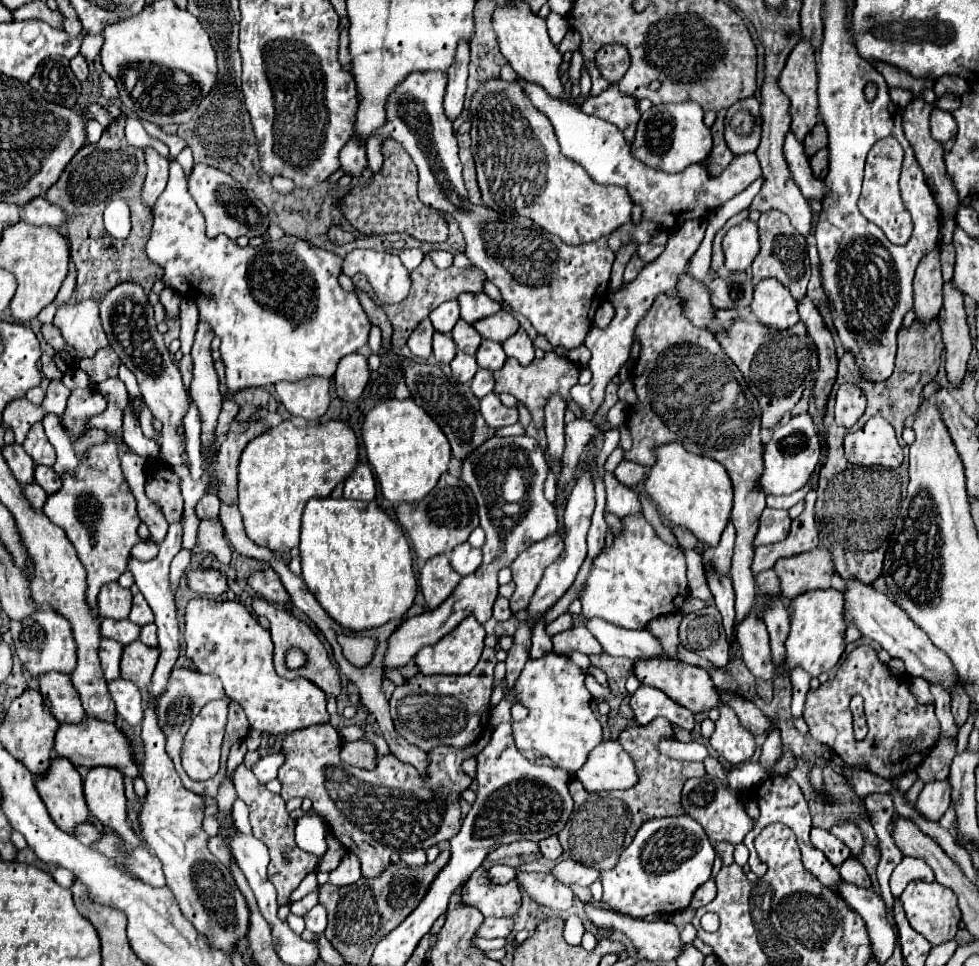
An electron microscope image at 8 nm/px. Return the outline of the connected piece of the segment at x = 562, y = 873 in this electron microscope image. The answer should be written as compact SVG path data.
M564 859L562 863L558 863L554 867L552 875L566 885L574 885L574 883L576 885L592 885L600 877L600 871L594 867L586 867L582 863L576 863L574 859Z

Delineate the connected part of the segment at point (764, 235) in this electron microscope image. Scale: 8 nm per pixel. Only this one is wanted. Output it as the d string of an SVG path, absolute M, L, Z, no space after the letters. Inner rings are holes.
M782 211L762 213L758 227L760 227L760 253L752 263L752 275L758 279L774 277L790 289L796 301L802 299L802 295L806 295L806 285L810 281L810 261L806 241L802 239L802 235L798 235L798 231L794 231L790 219Z

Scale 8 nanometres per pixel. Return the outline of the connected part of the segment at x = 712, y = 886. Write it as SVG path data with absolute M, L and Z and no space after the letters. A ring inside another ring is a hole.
M708 879L708 881L706 881L702 887L698 887L698 891L694 893L694 899L692 899L690 907L692 907L692 909L704 907L704 905L708 905L714 897L716 897L716 883L714 883L714 879Z

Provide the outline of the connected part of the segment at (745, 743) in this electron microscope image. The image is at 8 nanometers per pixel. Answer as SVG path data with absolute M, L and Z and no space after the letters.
M728 705L720 707L720 719L716 721L716 731L710 739L710 745L732 767L746 763L756 751L754 735L740 725L734 709Z

